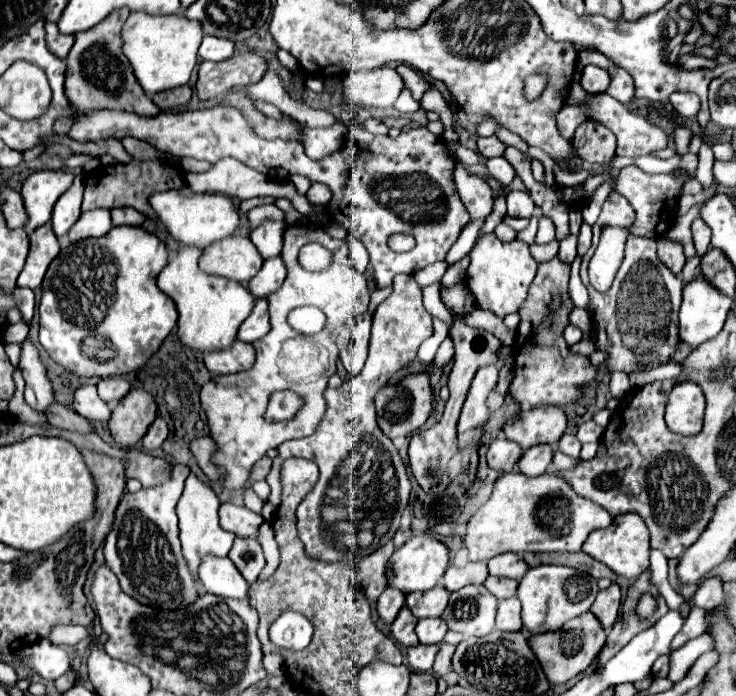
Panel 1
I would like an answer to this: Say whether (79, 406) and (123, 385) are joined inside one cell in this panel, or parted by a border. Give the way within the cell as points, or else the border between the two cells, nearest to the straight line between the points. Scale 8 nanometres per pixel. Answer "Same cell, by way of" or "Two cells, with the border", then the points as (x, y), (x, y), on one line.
Two cells, with the border (95, 383), (97, 385), (97, 391), (100, 395), (100, 398), (114, 406)

